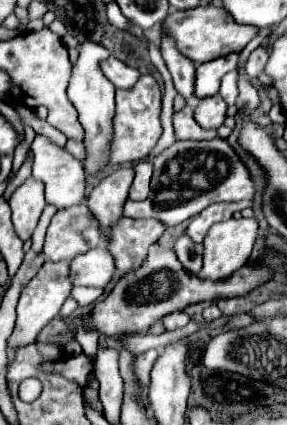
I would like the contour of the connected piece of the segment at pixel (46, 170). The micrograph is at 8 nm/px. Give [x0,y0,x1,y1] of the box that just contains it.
[31,135,85,209]

